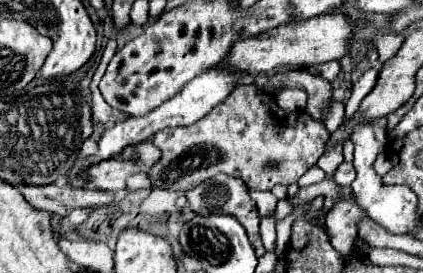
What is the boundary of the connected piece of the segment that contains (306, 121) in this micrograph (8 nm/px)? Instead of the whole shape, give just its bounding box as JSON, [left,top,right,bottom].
[149,86,329,192]

